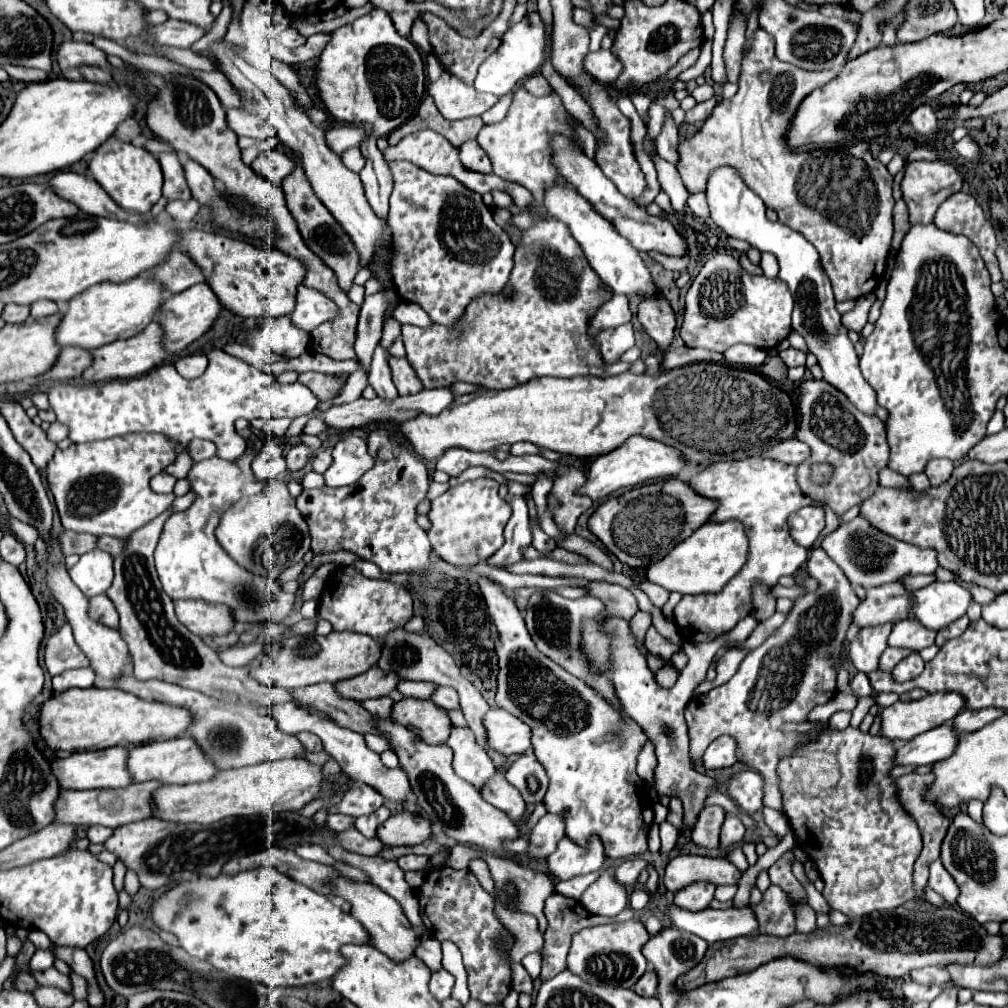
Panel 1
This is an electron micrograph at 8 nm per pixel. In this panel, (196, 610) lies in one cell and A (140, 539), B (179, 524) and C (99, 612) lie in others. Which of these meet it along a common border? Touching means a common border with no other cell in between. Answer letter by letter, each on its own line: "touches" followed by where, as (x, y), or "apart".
A: touches (183, 623)
B: touches (210, 602)
C: apart

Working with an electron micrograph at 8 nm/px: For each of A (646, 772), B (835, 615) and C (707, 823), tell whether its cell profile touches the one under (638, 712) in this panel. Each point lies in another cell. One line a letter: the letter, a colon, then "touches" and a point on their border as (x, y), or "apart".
A: touches (656, 760)
B: touches (688, 728)
C: touches (697, 818)

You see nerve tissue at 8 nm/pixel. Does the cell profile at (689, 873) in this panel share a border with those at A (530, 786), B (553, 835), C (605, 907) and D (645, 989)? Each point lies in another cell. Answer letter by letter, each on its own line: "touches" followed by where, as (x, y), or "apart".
A: apart
B: apart
C: apart
D: apart

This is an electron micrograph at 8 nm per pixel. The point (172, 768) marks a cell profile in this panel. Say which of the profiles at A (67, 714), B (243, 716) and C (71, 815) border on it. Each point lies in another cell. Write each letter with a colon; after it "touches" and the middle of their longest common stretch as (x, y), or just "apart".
A: touches (156, 740)
B: touches (202, 751)
C: touches (149, 780)

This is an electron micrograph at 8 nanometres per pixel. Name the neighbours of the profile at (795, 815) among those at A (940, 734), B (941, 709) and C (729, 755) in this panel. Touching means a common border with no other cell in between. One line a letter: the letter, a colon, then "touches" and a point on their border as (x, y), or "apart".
A: touches (893, 755)
B: touches (887, 738)
C: apart

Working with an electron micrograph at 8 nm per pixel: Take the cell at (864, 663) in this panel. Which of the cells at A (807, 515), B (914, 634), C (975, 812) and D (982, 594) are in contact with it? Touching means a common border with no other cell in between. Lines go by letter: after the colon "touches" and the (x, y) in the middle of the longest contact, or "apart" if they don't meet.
A: apart
B: touches (889, 635)
C: apart
D: apart

